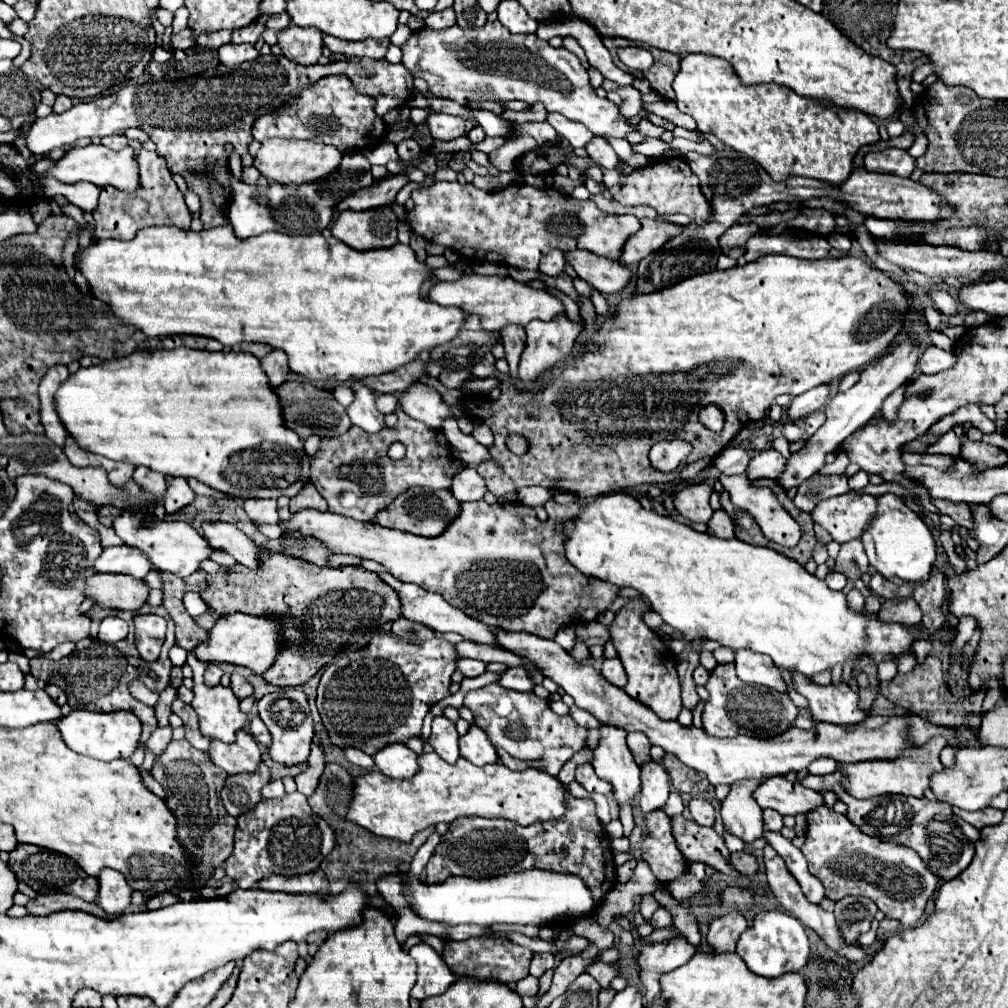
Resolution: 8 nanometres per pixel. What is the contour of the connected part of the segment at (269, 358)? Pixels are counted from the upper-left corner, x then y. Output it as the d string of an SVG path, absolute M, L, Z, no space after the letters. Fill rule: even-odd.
M274 349L272 353L268 353L262 361L260 361L266 377L268 377L268 383L270 387L278 387L280 383L286 381L286 375L290 373L288 369L288 361L286 361L286 353Z

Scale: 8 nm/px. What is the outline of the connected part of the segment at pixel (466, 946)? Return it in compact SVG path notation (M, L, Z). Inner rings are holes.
M480 937L480 939L466 939L466 941L446 941L444 945L444 961L450 967L452 973L458 975L470 975L476 979L492 977L496 981L502 981L506 985L514 985L520 979L528 975L532 951L526 947L520 947L508 939L492 939L492 937Z

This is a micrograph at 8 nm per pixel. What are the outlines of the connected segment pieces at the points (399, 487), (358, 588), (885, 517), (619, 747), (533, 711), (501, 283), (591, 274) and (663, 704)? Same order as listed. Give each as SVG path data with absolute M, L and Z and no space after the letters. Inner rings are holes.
M406 419L392 429L386 427L380 433L366 433L364 429L352 427L344 435L322 439L318 453L310 459L310 481L328 501L332 513L372 523L380 511L410 487L448 489L452 479L444 471L452 459L452 447L444 433L412 419ZM394 441L400 441L406 447L406 455L400 461L388 457L388 447Z
M262 551L260 553L260 567L258 569L246 569L244 565L234 565L228 567L220 573L206 575L206 589L200 591L200 597L206 601L210 607L208 613L196 617L196 623L202 629L210 629L214 621L220 615L228 613L246 613L254 617L270 617L278 619L282 623L282 643L284 649L280 649L280 655L272 663L268 671L262 673L264 681L276 687L294 687L302 685L308 679L312 679L320 667L332 663L344 649L348 649L354 641L354 635L372 631L388 621L396 621L400 617L400 605L398 605L398 595L390 585L386 585L382 579L376 577L376 573L366 571L362 567L326 567L320 569L314 563L308 563L304 559L296 559L284 553L272 553L272 551Z
M884 493L878 499L878 509L874 519L862 531L864 551L870 559L870 565L892 583L922 583L930 577L932 563L936 559L936 541L928 525L906 507L902 497L894 493Z
M600 725L600 741L590 763L596 775L614 787L614 797L620 805L636 799L640 789L640 767L626 745L624 729Z
M492 683L488 687L468 691L464 697L464 707L474 713L476 725L496 747L500 761L514 771L536 767L556 777L562 765L586 745L586 729L580 727L570 715L556 715L548 701L536 697L532 691L518 693Z
M464 273L456 281L440 281L436 283L430 293L430 301L438 305L452 305L462 309L464 313L474 313L480 317L482 329L486 331L500 331L502 327L514 325L528 325L534 319L550 321L554 315L564 313L564 305L546 289L532 289L526 283L518 283L512 277L484 277L476 273Z
M570 251L566 259L572 263L578 277L590 283L600 293L620 293L632 281L632 271L620 261L610 261L586 251Z
M634 597L630 599L618 613L614 623L610 625L610 641L614 643L618 657L628 673L628 683L624 687L626 693L630 693L632 699L640 701L648 709L652 709L660 719L674 721L678 713L682 711L680 703L680 683L678 683L678 673L676 673L676 655L670 651L668 643L654 633L646 623L644 623L644 613L650 611L648 603Z

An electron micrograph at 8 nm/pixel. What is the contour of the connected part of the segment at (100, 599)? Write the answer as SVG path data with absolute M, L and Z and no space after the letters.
M96 573L86 579L84 597L104 609L138 611L146 603L150 587L142 579L122 577L116 573Z

